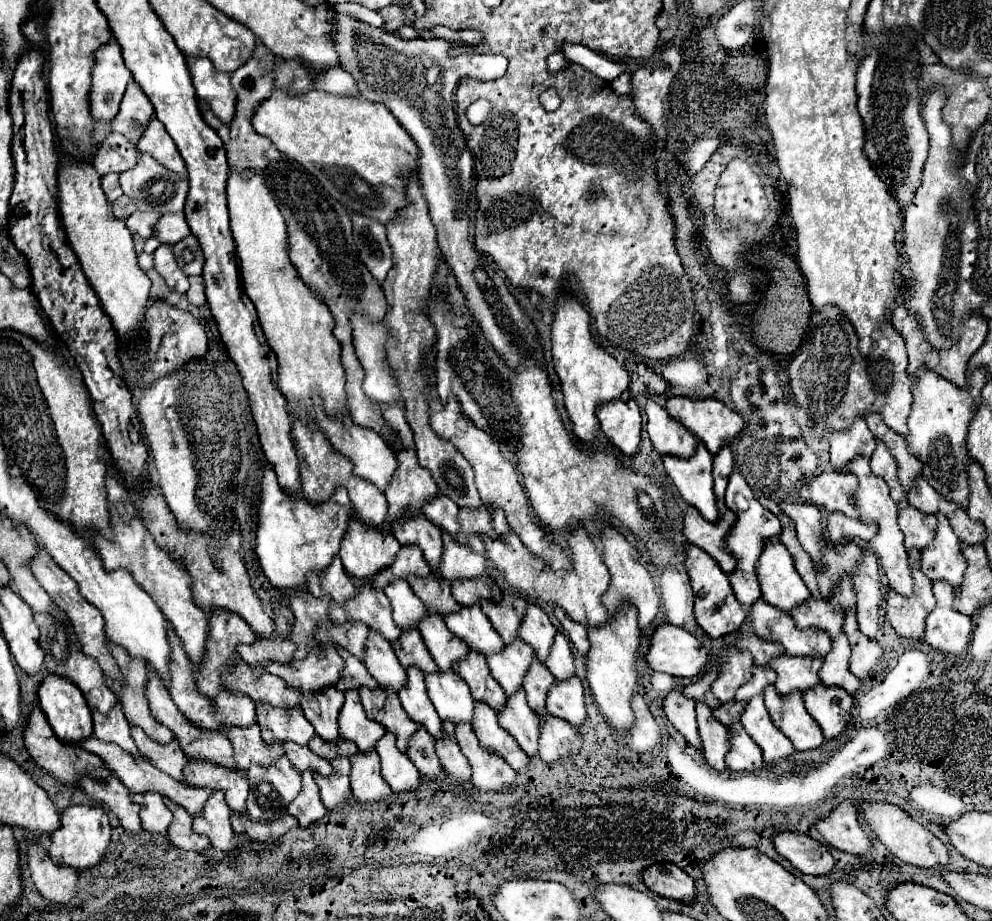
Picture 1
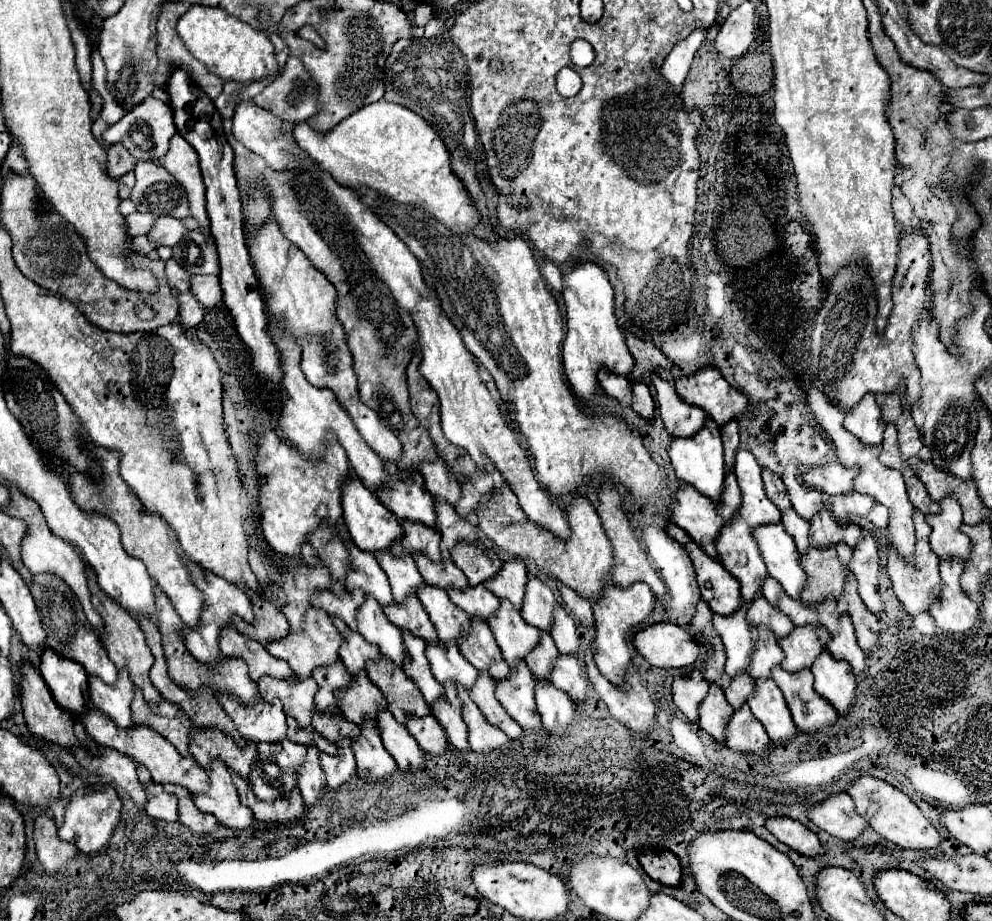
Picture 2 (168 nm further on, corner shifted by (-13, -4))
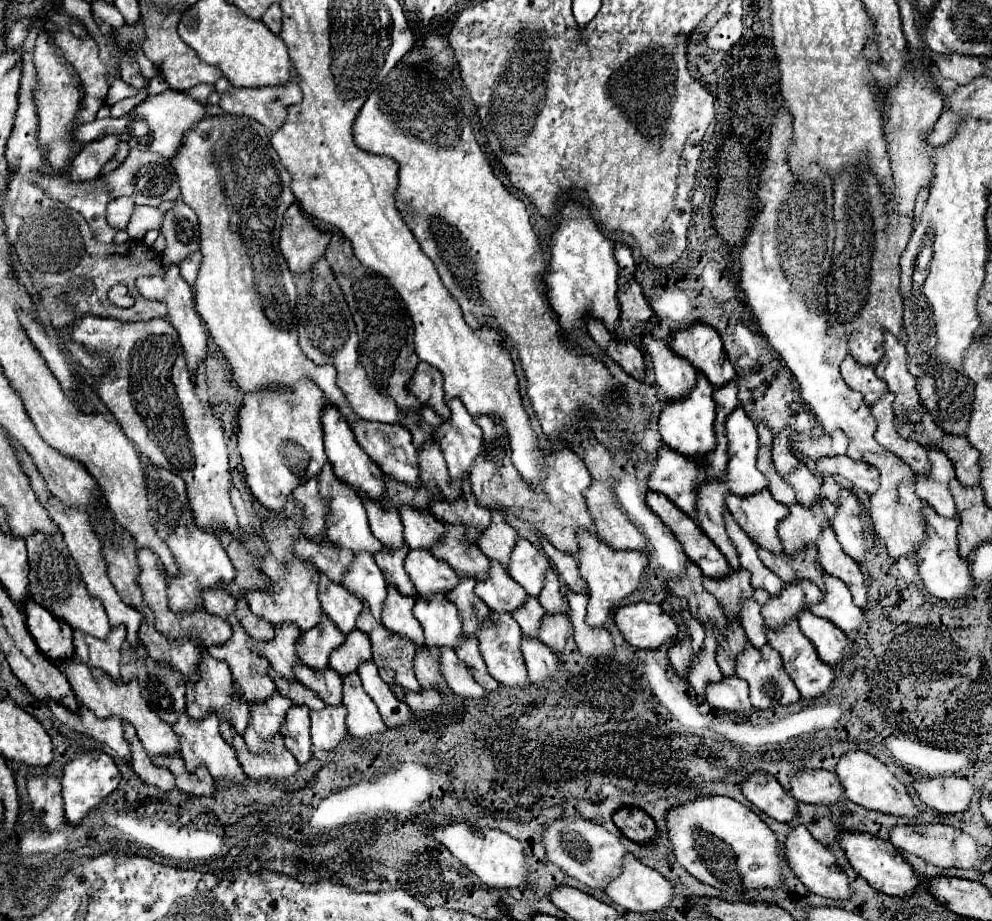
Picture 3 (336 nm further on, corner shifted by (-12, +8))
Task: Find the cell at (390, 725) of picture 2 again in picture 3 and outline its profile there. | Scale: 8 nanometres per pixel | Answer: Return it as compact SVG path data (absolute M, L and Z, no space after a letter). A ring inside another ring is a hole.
M372 661L360 665L358 675L362 679L364 691L378 705L382 721L386 723L386 727L398 727L398 725L408 723L408 717L410 717L408 705L404 705L400 699L396 699L396 695L388 687L388 683L380 679L378 669L376 669L376 665Z

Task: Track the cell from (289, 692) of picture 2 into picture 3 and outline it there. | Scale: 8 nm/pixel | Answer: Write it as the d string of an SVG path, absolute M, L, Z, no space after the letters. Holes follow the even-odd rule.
M280 625L280 629L274 629L276 637L268 643L264 641L252 641L252 637L248 639L248 647L252 651L258 651L262 657L266 657L270 661L270 665L274 667L274 671L278 671L282 677L286 679L294 679L294 671L292 667L296 665L296 661L300 659L296 655L296 639L300 635L300 629L296 629L294 625Z

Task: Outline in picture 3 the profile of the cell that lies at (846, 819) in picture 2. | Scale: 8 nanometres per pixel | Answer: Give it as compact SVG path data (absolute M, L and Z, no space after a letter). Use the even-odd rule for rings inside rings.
M802 769L796 771L790 777L790 793L794 799L802 803L820 803L820 805L832 805L838 803L844 795L844 789L840 781L836 779L836 773L830 773L826 769Z

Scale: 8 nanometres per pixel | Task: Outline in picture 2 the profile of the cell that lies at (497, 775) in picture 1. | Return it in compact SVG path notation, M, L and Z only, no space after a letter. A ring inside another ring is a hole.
M457 687L459 699L463 703L463 721L469 729L469 743L475 753L489 755L491 751L505 751L509 749L509 739L501 729L495 729L487 723L487 719L481 715L479 707L471 701L469 693L461 687Z

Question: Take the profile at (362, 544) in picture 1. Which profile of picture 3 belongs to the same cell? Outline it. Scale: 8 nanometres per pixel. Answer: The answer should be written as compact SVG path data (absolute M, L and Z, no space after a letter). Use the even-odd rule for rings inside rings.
M328 405L328 409L324 409L324 445L326 445L326 455L334 467L334 473L342 481L346 481L356 491L364 491L374 501L382 497L384 473L380 473L380 467L368 455L364 455L364 449L360 449L360 445L356 445L356 437L352 433L352 429L348 429L348 421L344 421L344 417L340 417L340 413L336 413L336 409L332 409L332 405Z

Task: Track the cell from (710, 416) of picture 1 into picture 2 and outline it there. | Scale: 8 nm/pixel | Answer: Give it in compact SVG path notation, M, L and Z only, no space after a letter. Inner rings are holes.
M713 367L677 379L675 389L685 403L705 409L705 415L713 417L719 427L725 427L729 421L739 419L741 413L745 413L747 397L731 387Z

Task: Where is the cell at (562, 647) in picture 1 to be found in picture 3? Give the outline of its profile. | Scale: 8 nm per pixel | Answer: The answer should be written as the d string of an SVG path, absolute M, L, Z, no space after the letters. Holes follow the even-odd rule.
M548 569L546 579L544 579L544 589L540 591L538 601L540 601L540 605L544 607L546 613L566 613L568 611L568 607L564 603L560 579L558 579L554 569Z

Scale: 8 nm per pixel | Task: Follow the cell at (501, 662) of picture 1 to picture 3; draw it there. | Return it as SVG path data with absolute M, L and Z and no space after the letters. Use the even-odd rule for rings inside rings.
M490 561L488 577L476 579L474 593L492 611L498 611L498 613L500 611L512 613L526 601L526 595L528 595L528 593L524 593L524 589L520 585L516 585L516 581L512 581L512 577L508 573L504 573L504 567L496 565L494 561Z

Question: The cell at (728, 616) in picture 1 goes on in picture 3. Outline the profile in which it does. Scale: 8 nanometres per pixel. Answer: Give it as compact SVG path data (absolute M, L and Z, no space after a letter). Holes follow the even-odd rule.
M648 491L646 503L674 531L686 555L704 571L704 575L724 577L730 573L728 561L716 549L716 545L708 539L708 535L704 535L704 531L698 527L696 521L692 521L692 517L688 517L686 513L680 513L680 509L676 509L676 505L668 501L668 497Z

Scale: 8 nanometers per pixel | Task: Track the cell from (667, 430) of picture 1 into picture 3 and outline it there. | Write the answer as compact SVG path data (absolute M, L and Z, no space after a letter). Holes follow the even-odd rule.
M642 333L642 341L652 357L656 383L662 389L666 399L680 399L696 385L696 369L692 369L690 361L676 357L668 349L664 339L656 339L652 333Z

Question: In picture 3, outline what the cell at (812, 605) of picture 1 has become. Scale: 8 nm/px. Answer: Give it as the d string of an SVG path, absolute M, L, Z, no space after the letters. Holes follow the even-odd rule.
M820 501L812 505L812 509L804 509L804 505L800 503L790 505L788 509L790 509L788 517L784 517L784 521L780 521L778 525L778 535L782 539L784 551L792 555L800 547L816 545L818 535L828 523L828 517Z

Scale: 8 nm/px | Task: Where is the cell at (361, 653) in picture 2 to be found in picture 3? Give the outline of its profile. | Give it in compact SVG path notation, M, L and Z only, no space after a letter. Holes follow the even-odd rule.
M320 573L320 591L318 591L320 603L324 613L336 623L336 627L346 635L354 629L356 617L362 611L362 601L356 601L344 585L336 585L334 581L328 581L324 573Z

